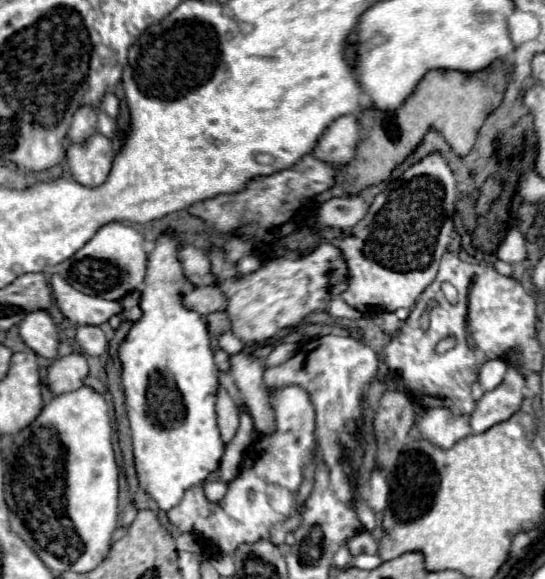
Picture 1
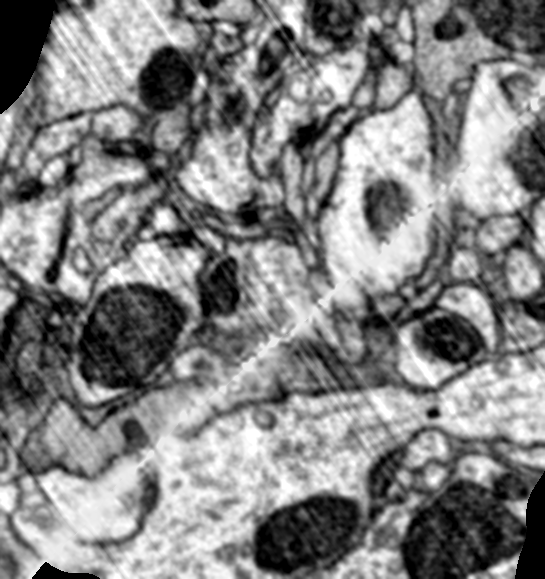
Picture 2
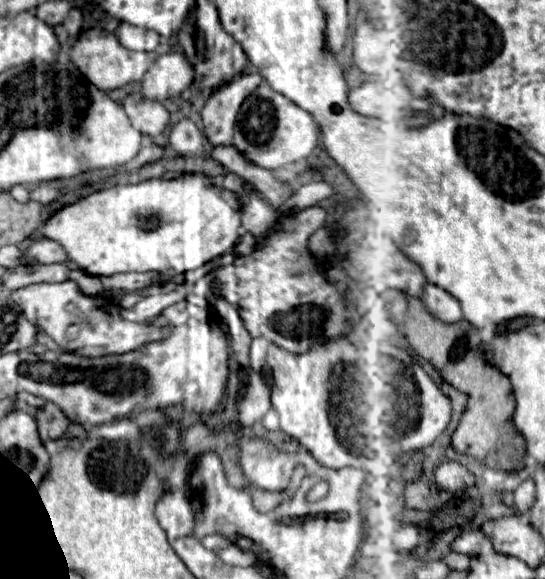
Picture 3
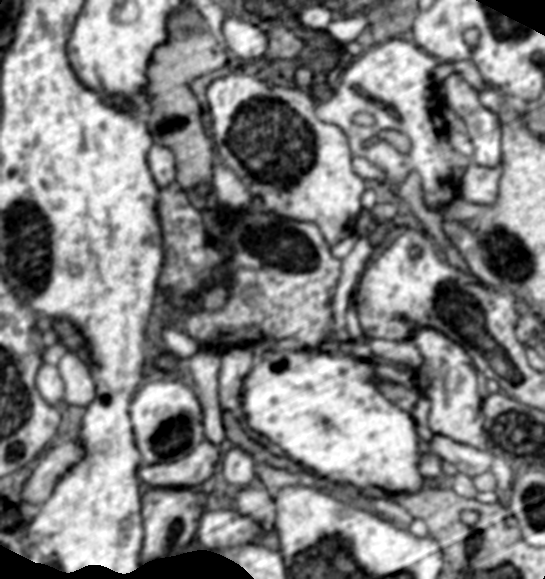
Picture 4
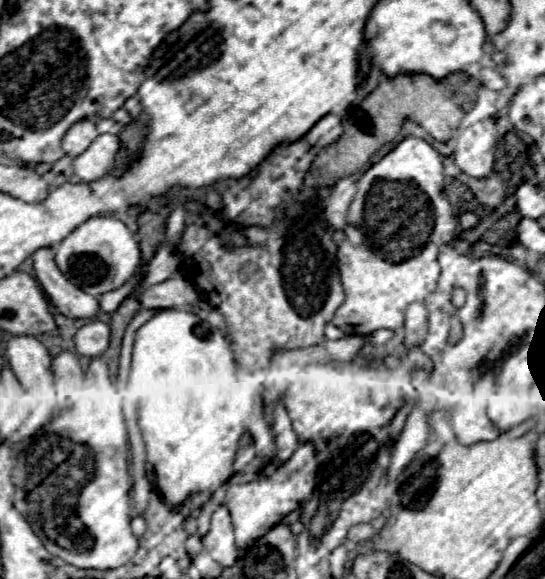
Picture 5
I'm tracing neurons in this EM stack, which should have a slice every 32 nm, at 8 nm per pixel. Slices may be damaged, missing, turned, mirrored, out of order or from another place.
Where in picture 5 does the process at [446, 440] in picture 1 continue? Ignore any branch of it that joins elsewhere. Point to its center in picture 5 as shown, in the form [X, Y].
[469, 421]

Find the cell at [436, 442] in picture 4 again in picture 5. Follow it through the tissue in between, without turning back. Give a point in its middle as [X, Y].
[219, 543]

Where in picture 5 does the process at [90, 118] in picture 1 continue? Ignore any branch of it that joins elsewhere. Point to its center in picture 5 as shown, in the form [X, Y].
[80, 136]

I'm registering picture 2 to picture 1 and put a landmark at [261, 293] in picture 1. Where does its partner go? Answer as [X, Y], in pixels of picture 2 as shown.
[282, 289]

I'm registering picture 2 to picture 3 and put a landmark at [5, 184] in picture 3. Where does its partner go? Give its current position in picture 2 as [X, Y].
[472, 78]

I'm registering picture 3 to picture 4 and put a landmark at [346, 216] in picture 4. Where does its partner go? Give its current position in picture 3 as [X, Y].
[277, 384]

